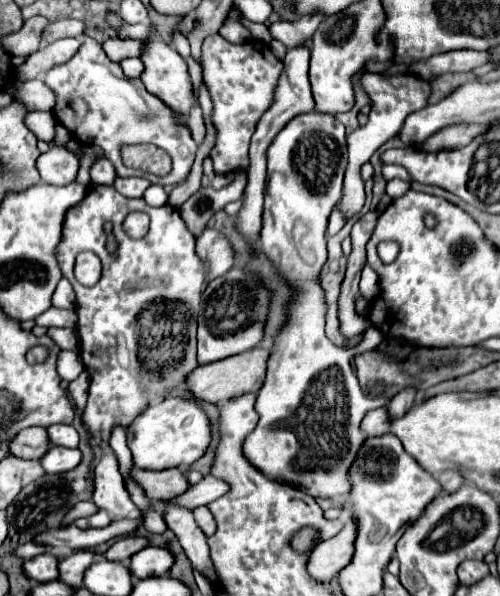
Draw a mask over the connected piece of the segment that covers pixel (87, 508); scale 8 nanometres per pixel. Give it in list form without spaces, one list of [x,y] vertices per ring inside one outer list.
[[[80,502],[80,504],[76,504],[72,510],[70,510],[70,514],[66,514],[66,520],[62,522],[62,526],[64,524],[72,524],[74,520],[78,520],[78,518],[82,518],[82,516],[90,516],[90,514],[94,514],[96,512],[96,504],[94,502]]]

